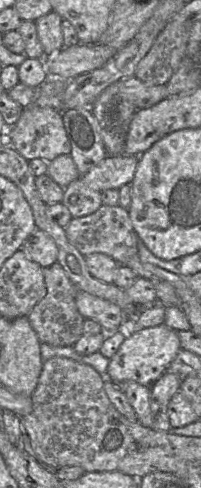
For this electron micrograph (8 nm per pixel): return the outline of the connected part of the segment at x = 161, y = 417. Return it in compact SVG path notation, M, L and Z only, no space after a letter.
M165 371L159 379L150 386L150 409L152 415L152 429L170 431L172 429L168 404L175 393L180 391L183 378L178 374Z

